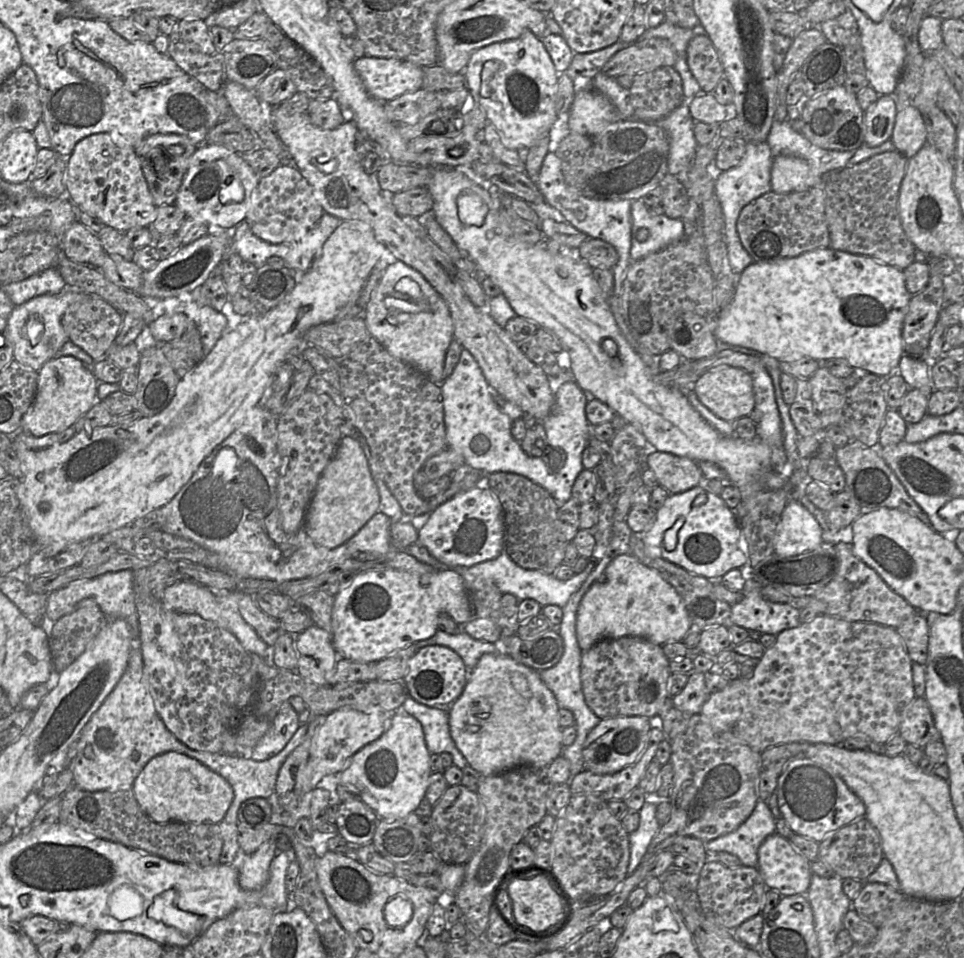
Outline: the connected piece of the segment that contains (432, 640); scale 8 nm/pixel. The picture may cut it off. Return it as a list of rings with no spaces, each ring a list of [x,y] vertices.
[[[440,629],[432,637],[428,638],[427,641],[418,641],[415,644],[417,644],[417,651],[429,645],[440,645],[451,648],[463,659],[468,670],[468,679],[470,672],[474,669],[481,656],[488,653],[499,653],[494,643],[476,640],[465,632],[449,634]]]

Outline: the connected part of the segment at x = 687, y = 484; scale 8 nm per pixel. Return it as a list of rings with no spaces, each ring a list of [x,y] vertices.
[[[651,450],[646,466],[654,472],[659,485],[670,494],[684,492],[705,481],[698,462],[687,457]]]

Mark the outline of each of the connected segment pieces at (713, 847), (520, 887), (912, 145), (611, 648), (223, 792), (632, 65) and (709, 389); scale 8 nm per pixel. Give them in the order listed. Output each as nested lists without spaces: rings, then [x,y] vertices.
[[[758,800],[751,815],[733,832],[704,843],[711,853],[728,852],[739,858],[743,866],[758,866],[758,849],[762,842],[776,833],[775,819],[765,801]]]
[[[543,876],[515,879],[508,891],[513,903],[512,917],[522,926],[541,931],[562,916],[560,900]]]
[[[893,93],[893,98],[896,102],[896,119],[890,140],[896,151],[911,158],[927,143],[926,126],[917,107],[909,101],[898,101],[896,93]]]
[[[636,636],[604,638],[590,649],[583,651],[581,660],[581,682],[585,702],[600,718],[609,719],[621,716],[640,716],[656,720],[668,695],[668,682],[671,676],[670,660],[664,654],[662,645]]]
[[[166,752],[153,757],[132,787],[139,806],[157,823],[217,823],[225,817],[234,798],[229,782],[185,754]]]
[[[638,39],[613,55],[601,72],[609,77],[637,75],[664,66],[674,66],[676,58],[675,50],[667,39]]]
[[[738,367],[710,369],[697,379],[693,390],[703,405],[729,422],[749,416],[755,407],[752,376]]]

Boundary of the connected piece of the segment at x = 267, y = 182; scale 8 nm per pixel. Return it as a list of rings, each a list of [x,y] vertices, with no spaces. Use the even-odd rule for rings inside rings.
[[[281,164],[271,174],[260,178],[251,197],[245,220],[251,231],[270,244],[299,241],[326,213],[316,200],[311,185],[294,165]]]

